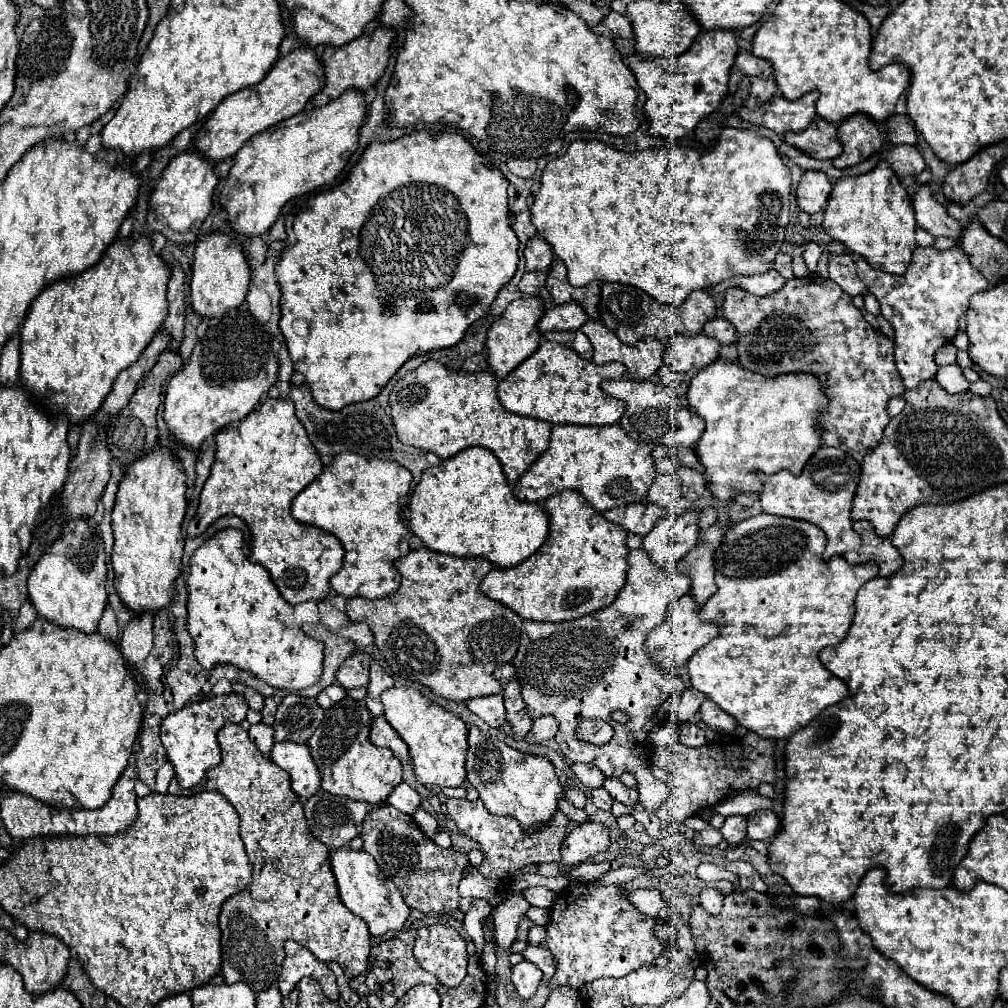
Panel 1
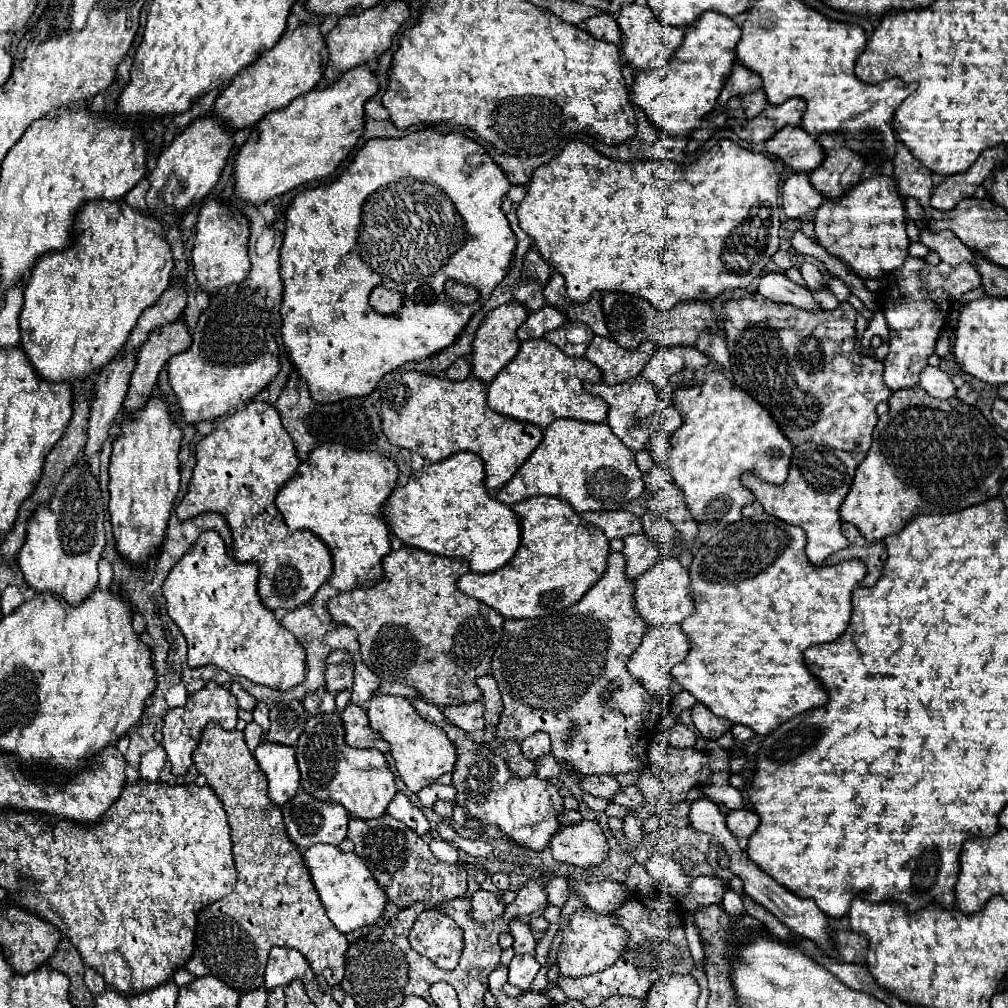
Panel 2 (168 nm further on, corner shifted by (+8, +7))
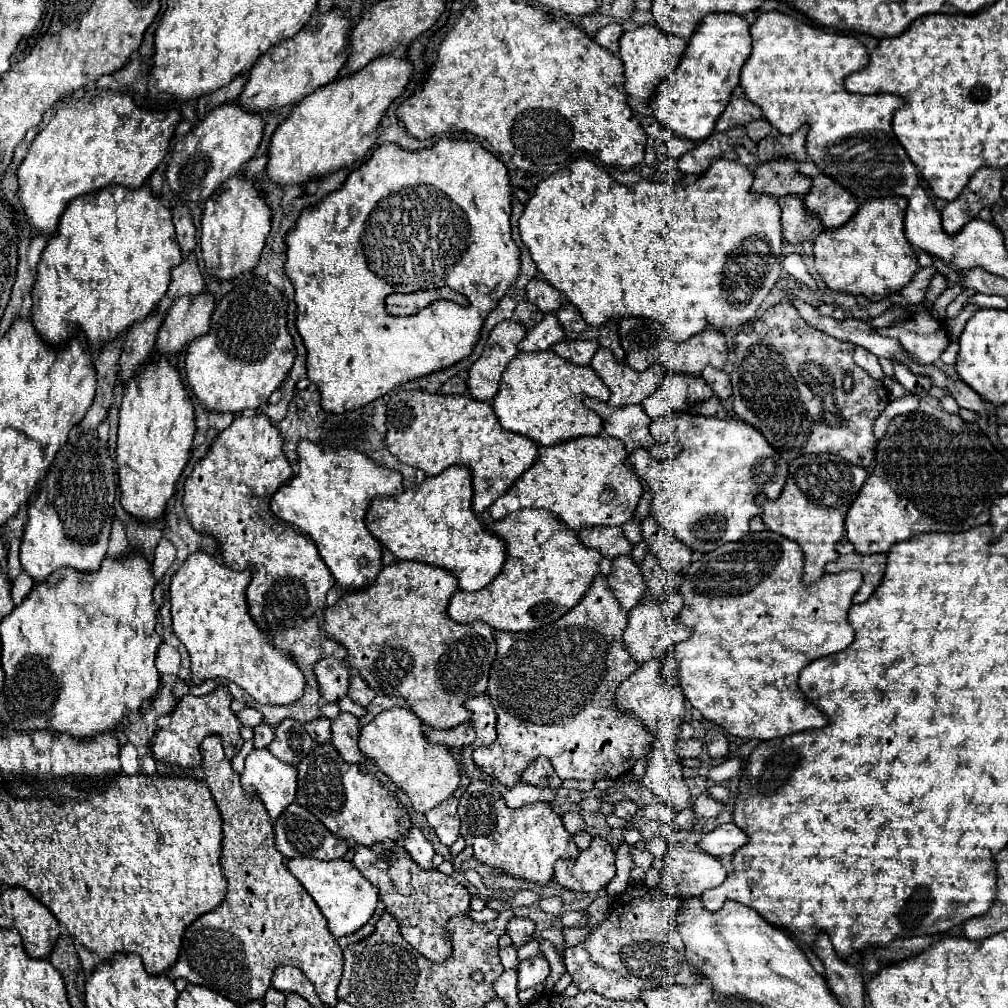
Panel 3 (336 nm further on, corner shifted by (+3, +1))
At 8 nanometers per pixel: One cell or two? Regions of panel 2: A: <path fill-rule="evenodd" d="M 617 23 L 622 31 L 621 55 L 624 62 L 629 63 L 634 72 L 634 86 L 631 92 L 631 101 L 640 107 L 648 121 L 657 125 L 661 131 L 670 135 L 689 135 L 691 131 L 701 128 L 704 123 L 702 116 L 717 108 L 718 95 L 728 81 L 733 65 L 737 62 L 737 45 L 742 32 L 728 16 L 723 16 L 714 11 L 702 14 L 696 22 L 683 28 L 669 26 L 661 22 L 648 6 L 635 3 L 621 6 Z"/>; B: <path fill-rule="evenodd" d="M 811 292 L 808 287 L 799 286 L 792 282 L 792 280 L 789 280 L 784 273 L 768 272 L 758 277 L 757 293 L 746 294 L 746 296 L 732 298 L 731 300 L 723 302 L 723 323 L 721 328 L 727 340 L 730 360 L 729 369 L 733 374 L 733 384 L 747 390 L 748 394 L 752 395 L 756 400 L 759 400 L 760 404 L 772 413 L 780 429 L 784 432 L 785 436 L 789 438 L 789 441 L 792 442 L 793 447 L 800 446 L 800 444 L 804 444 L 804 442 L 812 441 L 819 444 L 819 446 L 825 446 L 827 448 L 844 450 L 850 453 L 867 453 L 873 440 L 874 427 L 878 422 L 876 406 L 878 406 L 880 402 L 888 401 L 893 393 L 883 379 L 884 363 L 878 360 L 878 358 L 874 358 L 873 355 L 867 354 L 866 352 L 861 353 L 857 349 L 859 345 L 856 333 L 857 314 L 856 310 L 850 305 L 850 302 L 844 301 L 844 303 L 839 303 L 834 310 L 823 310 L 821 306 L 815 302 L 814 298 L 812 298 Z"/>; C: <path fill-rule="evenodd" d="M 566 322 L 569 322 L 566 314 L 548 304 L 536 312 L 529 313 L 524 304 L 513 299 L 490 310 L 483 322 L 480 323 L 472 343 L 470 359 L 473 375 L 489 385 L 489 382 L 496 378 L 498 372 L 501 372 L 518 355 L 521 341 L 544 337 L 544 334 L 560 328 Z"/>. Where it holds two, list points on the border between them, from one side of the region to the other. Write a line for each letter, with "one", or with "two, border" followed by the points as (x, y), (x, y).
A: two, border (684, 28), (683, 39), (675, 52), (661, 66), (651, 69), (635, 69)
B: two, border (756, 293), (773, 301), (791, 303), (802, 308), (821, 309)
C: two, border (529, 313), (516, 331), (517, 336), (521, 340)

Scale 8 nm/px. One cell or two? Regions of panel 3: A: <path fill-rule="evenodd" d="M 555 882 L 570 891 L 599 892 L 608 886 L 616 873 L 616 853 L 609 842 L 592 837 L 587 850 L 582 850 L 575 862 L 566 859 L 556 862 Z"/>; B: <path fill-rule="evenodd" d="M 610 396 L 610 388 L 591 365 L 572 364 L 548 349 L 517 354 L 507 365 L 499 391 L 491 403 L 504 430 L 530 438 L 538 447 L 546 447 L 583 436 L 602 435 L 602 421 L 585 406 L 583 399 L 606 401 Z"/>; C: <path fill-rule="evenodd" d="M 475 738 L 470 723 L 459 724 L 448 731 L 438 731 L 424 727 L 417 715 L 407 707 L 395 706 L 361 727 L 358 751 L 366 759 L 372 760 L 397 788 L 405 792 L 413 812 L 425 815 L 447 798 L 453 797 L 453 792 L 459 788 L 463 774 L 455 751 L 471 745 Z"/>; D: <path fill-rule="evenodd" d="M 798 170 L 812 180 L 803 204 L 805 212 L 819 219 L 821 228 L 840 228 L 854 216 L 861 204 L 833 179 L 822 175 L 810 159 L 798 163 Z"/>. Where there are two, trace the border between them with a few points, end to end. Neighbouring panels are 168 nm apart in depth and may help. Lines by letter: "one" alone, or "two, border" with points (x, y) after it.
A: one
B: one
C: two, border (424, 727), (421, 730), (427, 740), (454, 751)
D: one

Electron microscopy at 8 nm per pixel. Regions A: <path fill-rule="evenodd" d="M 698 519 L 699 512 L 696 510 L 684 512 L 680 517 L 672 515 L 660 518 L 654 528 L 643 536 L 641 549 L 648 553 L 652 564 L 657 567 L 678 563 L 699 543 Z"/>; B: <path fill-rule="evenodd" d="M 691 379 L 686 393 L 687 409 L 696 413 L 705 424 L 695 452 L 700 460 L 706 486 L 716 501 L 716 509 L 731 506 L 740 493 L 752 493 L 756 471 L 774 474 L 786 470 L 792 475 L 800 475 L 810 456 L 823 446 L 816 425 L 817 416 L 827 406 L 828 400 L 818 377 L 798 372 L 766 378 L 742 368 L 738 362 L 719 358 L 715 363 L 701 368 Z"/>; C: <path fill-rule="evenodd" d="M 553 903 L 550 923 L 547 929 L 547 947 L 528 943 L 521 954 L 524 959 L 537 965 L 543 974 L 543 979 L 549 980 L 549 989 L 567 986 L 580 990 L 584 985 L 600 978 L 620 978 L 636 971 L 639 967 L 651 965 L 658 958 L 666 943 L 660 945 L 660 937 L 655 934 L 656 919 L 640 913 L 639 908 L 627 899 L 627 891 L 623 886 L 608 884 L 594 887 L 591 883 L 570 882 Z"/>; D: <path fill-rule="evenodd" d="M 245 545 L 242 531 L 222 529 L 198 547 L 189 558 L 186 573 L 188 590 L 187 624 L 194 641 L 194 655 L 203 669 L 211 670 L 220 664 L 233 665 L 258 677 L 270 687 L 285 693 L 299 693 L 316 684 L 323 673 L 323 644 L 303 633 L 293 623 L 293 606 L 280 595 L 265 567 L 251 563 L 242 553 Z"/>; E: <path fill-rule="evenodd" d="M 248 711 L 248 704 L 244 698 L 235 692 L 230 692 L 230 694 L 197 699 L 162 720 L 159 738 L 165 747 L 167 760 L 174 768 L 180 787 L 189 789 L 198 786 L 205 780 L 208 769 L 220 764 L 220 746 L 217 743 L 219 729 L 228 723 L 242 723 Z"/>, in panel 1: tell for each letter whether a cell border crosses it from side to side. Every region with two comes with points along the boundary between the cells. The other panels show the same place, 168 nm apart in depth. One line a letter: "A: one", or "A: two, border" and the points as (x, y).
A: one
B: one
C: two, border (547, 947), (555, 960), (555, 971), (548, 979)
D: one
E: one

